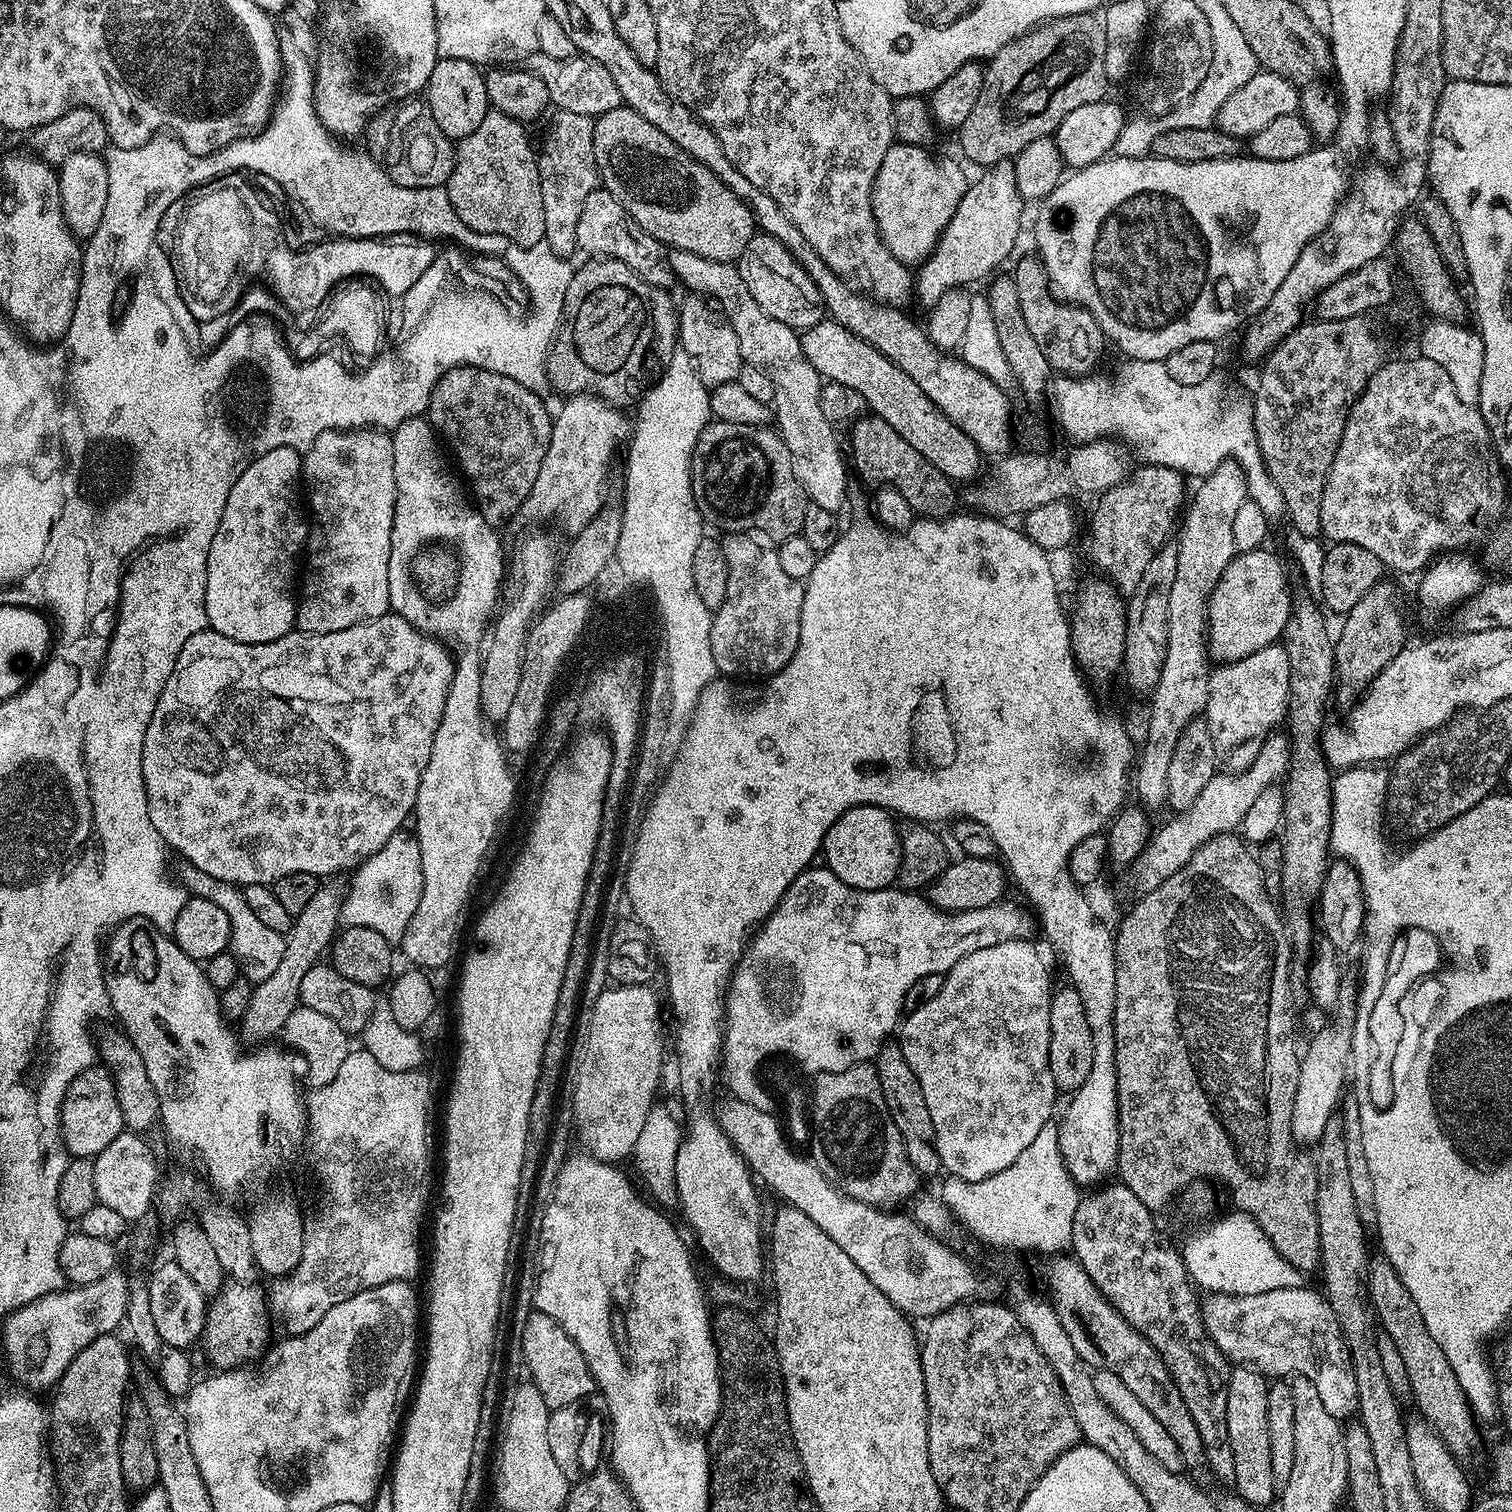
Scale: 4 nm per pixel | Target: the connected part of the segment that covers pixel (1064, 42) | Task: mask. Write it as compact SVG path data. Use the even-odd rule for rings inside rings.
M1083 12L1077 16L1063 16L1057 20L1050 20L1047 24L1042 24L1040 27L1032 29L1027 36L1021 36L1019 40L1015 40L1012 44L1002 46L1002 50L998 50L998 54L987 61L984 68L982 90L978 94L978 102L974 102L974 107L971 108L970 114L966 117L966 122L958 130L960 148L964 151L965 156L963 156L963 159L969 165L971 165L970 163L984 164L980 166L991 166L1011 161L1022 150L1026 150L1026 146L1030 146L1030 142L1034 142L1034 138L1052 136L1057 126L1062 122L1062 118L1066 118L1066 114L1070 114L1073 110L1078 110L1078 106L1090 106L1090 102L1098 102L1105 99L1107 92L1104 91L1108 87L1110 87L1110 81L1106 74L1106 30L1101 17L1096 14Z

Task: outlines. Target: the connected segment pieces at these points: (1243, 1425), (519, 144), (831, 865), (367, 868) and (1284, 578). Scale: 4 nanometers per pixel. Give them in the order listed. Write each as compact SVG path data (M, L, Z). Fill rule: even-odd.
M1236 1366L1229 1371L1226 1390L1226 1430L1230 1430L1230 1450L1234 1453L1234 1492L1246 1498L1246 1502L1265 1509L1278 1496L1274 1474L1270 1470L1270 1429L1266 1418L1268 1385L1263 1372Z
M489 110L486 118L482 118L482 123L478 125L478 130L474 130L474 134L470 134L466 138L462 138L455 145L456 161L454 162L454 170L450 174L447 182L448 197L450 198L450 206L454 206L454 210L458 214L458 218L469 222L480 222L476 220L512 220L512 228L503 229L502 235L512 243L517 244L519 248L532 248L535 244L544 243L544 235L546 234L546 214L542 211L542 182L540 181L540 166L538 163L538 152L528 141L528 132L521 121L510 118L506 114Z
M859 804L857 808L844 812L826 834L822 860L829 870L838 874L838 878L842 878L842 882L846 882L846 886L854 886L858 890L882 890L893 887L900 874L900 830L893 813L889 809L875 808L869 804Z
M411 831L396 832L382 846L351 873L352 885L343 893L340 920L350 928L378 930L390 942L403 941L406 926L418 910L422 898L422 856L415 835Z
M1267 547L1250 549L1233 558L1230 566L1222 570L1222 578L1218 586L1214 586L1212 597L1208 603L1208 655L1213 661L1229 664L1242 658L1250 658L1257 650L1277 643L1286 630L1286 622L1292 616L1294 595L1288 585L1288 572L1284 564Z

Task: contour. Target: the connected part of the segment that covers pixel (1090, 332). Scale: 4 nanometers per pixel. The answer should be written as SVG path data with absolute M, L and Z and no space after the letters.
M1039 255L1024 256L1016 264L1014 275L1018 286L1018 303L1030 334L1034 334L1042 354L1046 354L1048 363L1057 373L1070 377L1087 377L1092 367L1100 360L1104 352L1106 337L1096 319L1074 304L1066 304L1052 293L1052 283L1044 269Z

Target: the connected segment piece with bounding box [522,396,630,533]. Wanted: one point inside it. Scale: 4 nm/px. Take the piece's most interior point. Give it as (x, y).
(585, 434)

